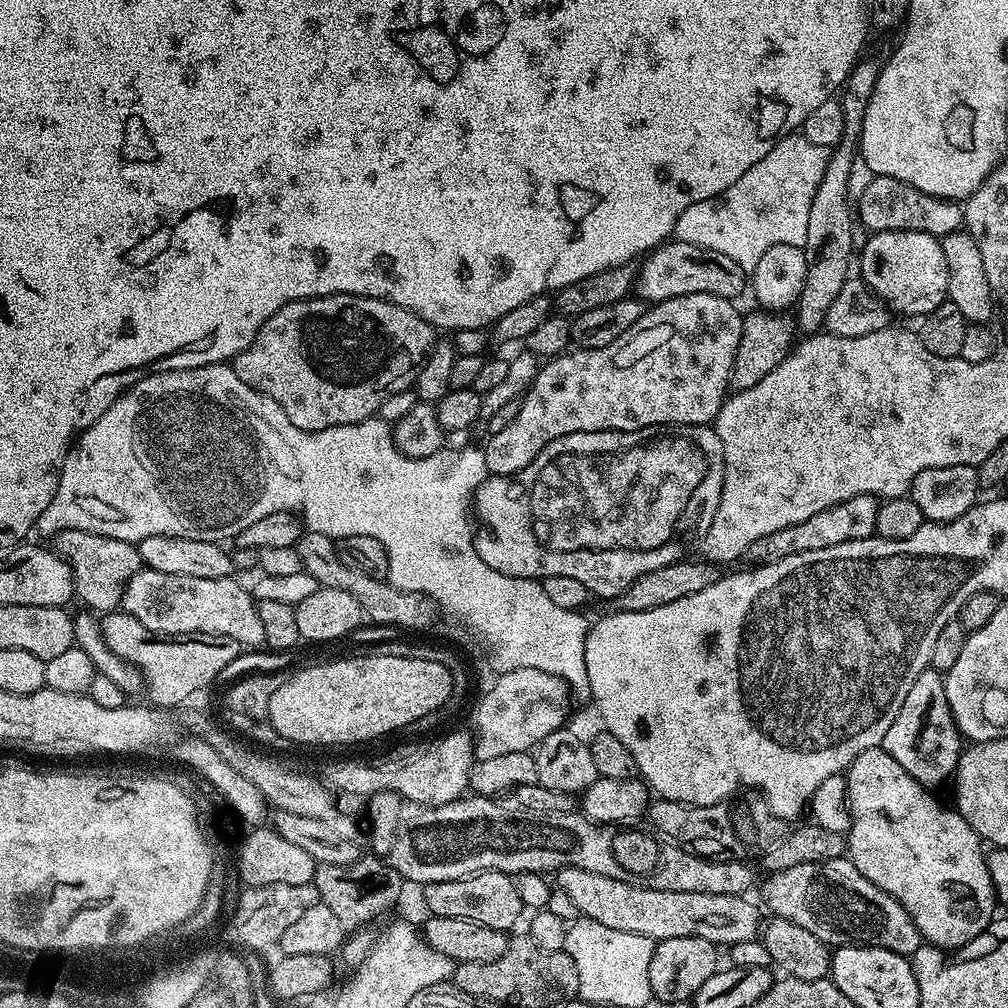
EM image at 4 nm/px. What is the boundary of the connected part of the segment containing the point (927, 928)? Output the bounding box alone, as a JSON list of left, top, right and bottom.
[846,747,998,950]

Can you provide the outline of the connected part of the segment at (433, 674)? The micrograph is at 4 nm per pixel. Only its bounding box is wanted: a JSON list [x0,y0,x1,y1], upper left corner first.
[267,657,452,746]

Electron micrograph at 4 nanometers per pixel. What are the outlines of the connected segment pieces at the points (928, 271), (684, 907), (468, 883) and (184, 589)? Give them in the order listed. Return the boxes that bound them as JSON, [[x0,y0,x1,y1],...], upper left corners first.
[[858,230,947,318],[554,868,762,946],[422,872,525,932],[120,568,264,646]]

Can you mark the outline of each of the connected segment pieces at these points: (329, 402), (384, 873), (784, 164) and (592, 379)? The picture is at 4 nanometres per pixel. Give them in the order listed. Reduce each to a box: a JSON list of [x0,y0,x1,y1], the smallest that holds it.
[[230,296,437,432],[314,854,406,930],[675,134,829,270],[482,294,744,476]]

